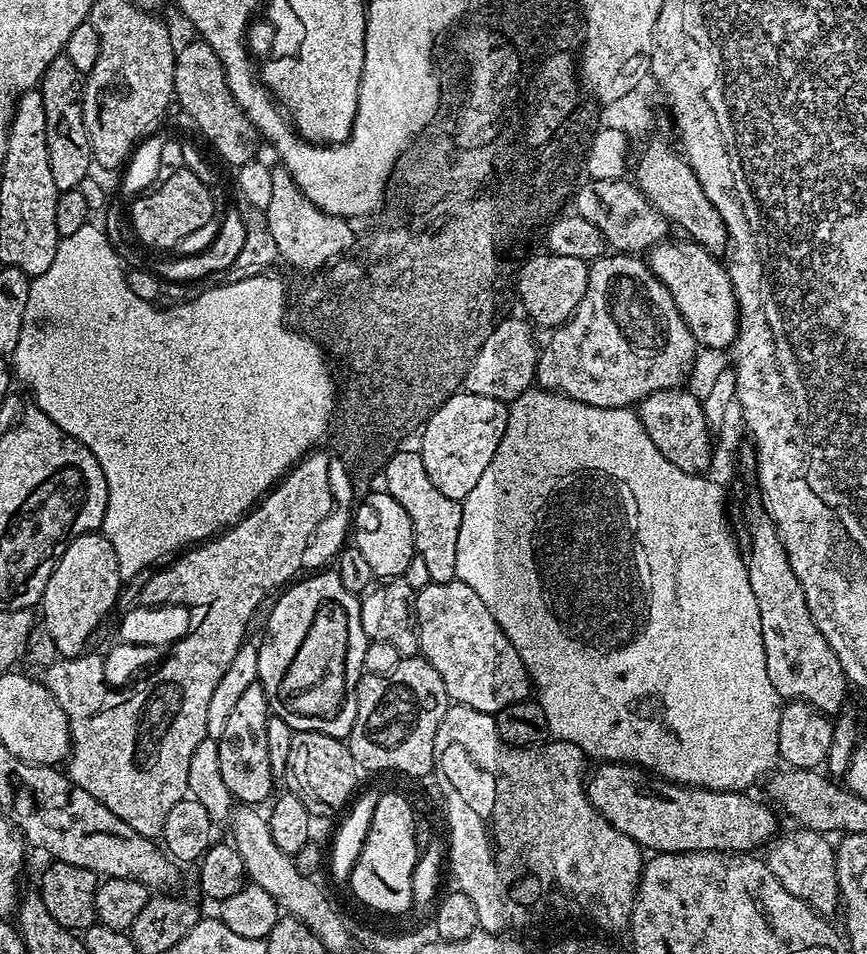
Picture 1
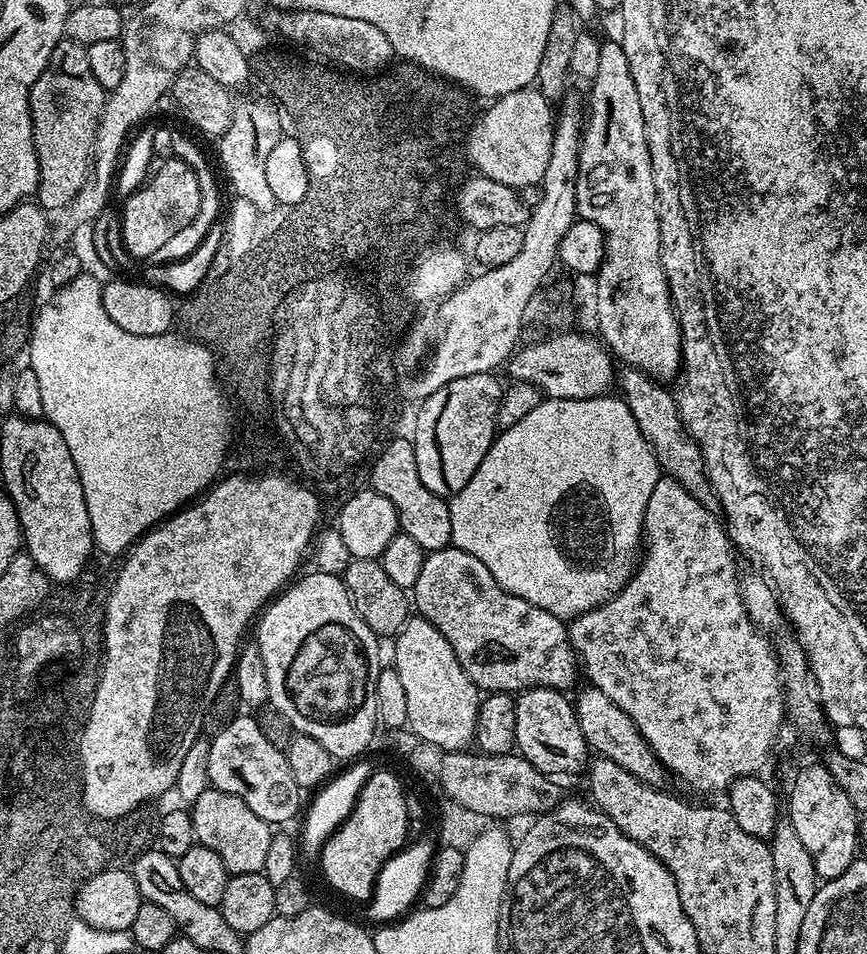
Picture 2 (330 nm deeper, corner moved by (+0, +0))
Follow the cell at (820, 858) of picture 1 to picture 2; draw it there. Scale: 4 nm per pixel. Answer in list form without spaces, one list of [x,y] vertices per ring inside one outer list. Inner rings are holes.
[[[584,686],[584,689],[574,696],[574,707],[578,726],[582,730],[582,738],[586,738],[589,749],[596,756],[605,756],[610,758],[610,762],[618,762],[618,766],[622,766],[622,770],[630,770],[630,774],[634,774],[634,778],[638,778],[644,784],[663,785],[664,776],[666,777],[664,763],[644,741],[640,731],[630,722],[626,713],[618,710],[618,706],[614,706],[614,702],[610,702],[610,698],[606,698],[606,694],[602,694],[602,690]]]

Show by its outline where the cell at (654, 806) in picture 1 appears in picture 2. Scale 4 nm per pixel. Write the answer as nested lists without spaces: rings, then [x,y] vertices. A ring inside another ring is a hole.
[[[528,688],[515,697],[516,747],[519,755],[549,778],[560,778],[563,772],[576,772],[590,760],[590,749],[578,726],[573,701],[559,688]]]

